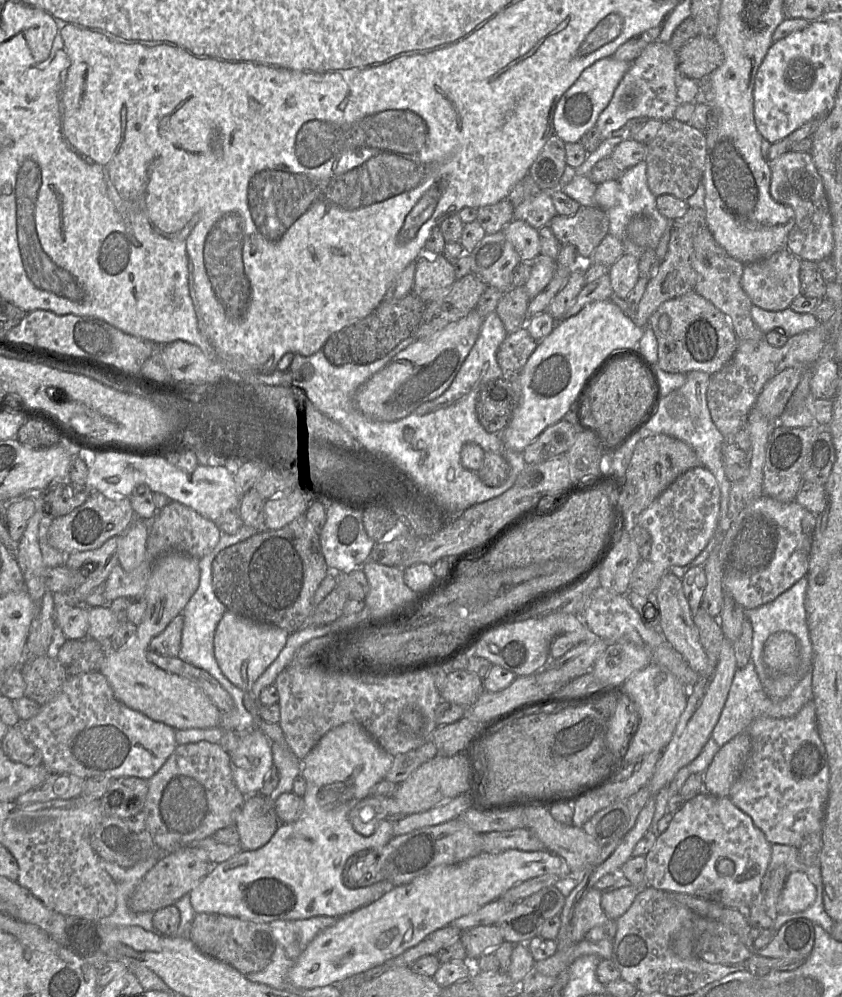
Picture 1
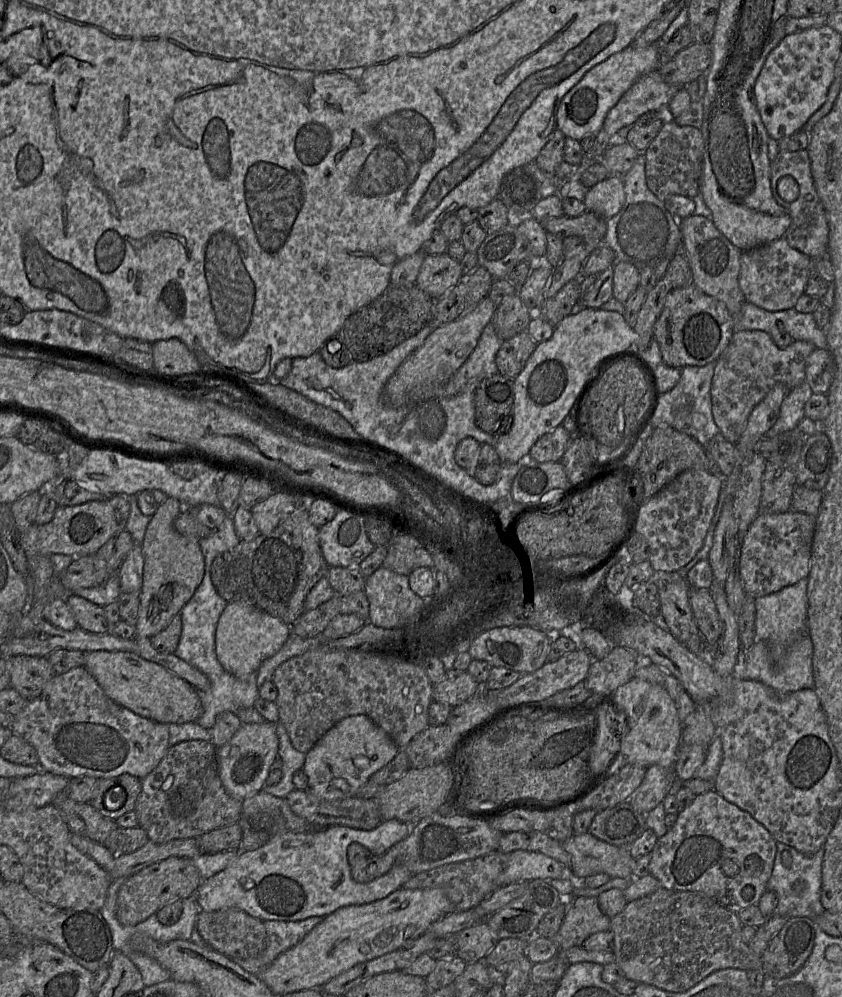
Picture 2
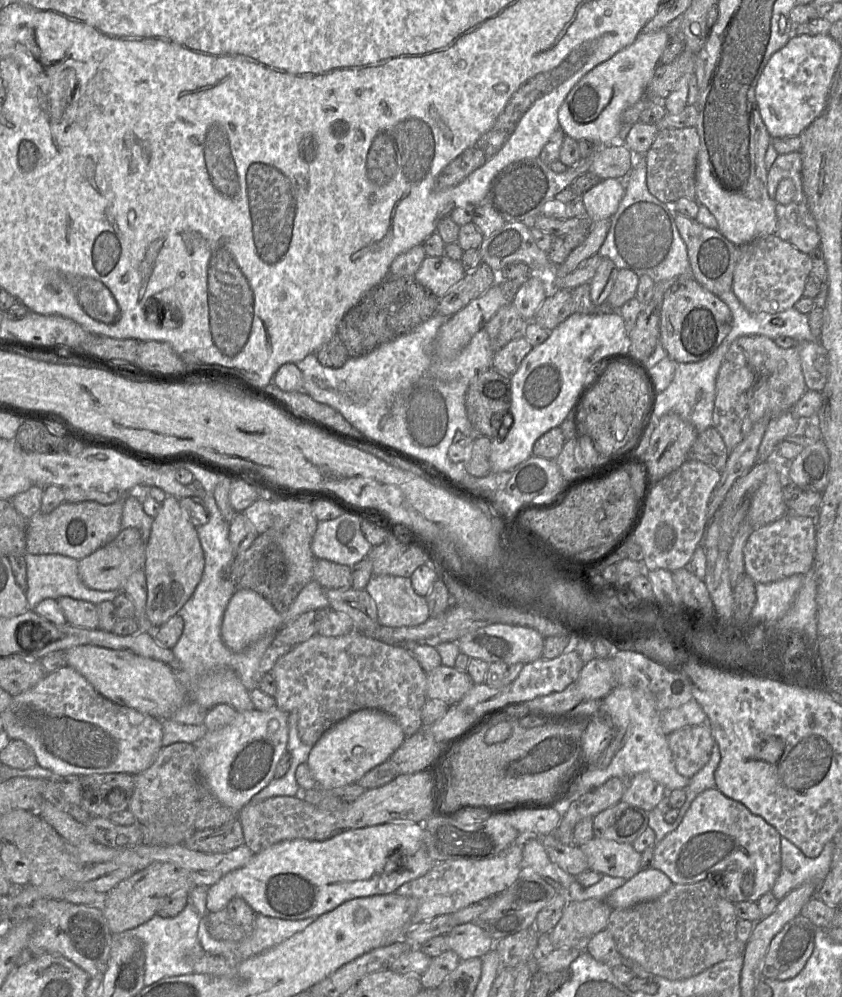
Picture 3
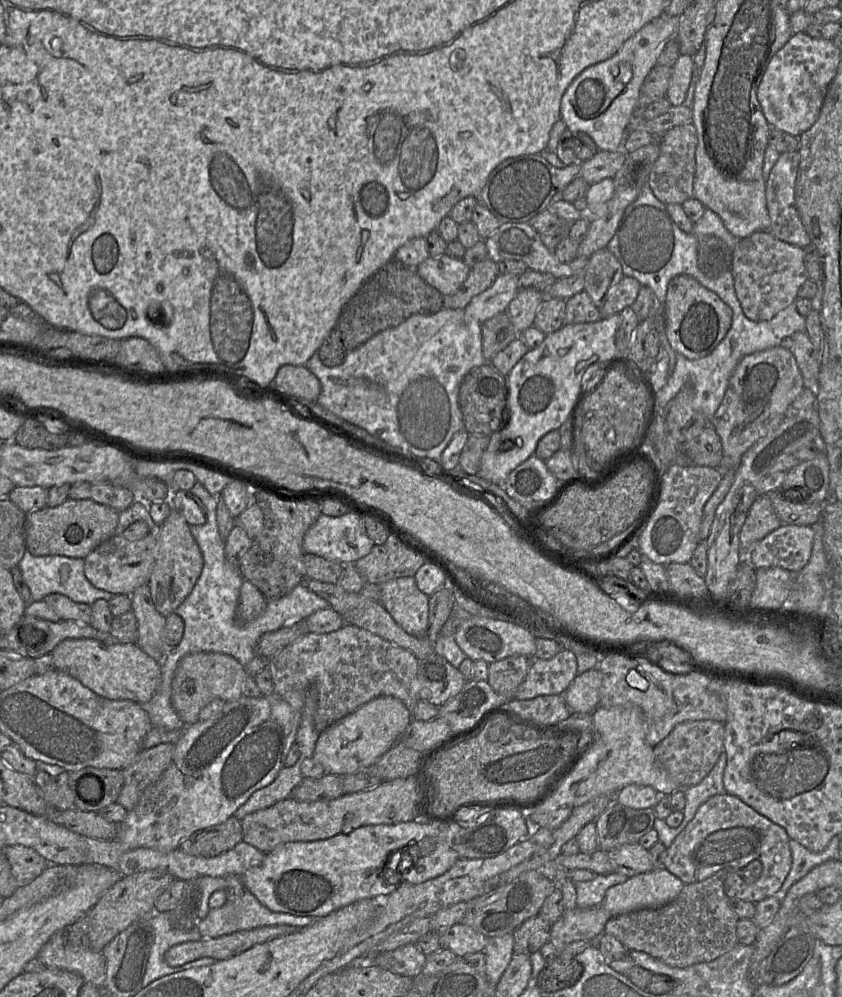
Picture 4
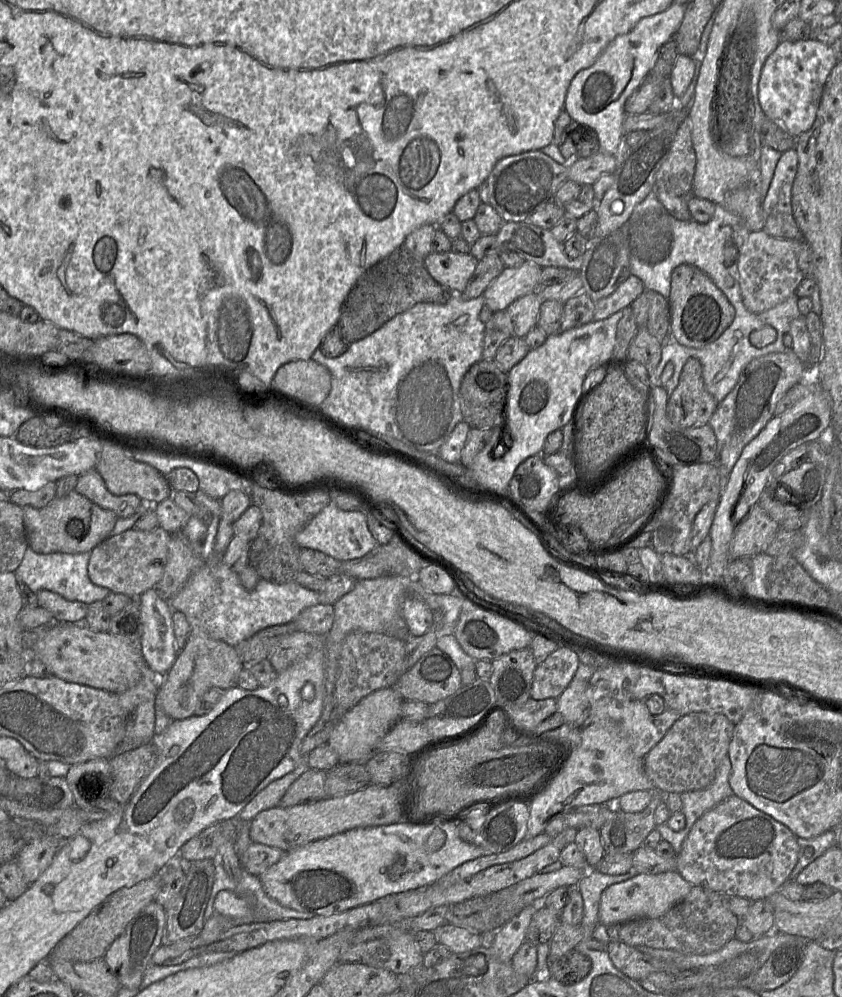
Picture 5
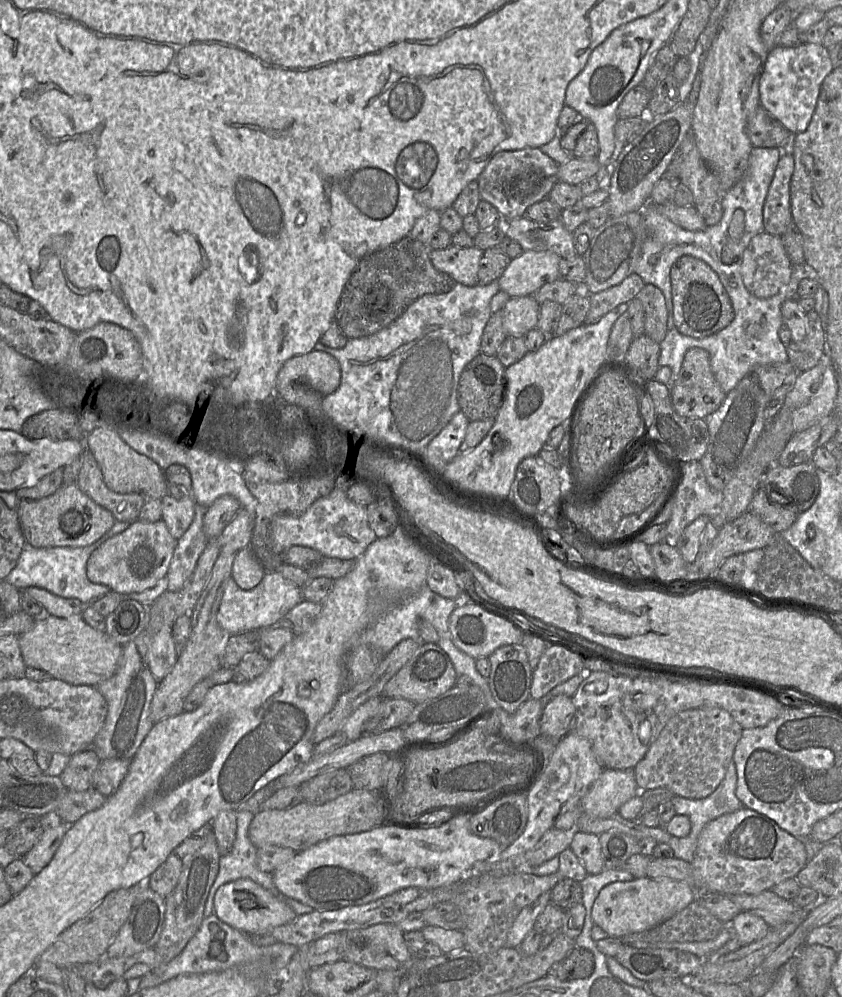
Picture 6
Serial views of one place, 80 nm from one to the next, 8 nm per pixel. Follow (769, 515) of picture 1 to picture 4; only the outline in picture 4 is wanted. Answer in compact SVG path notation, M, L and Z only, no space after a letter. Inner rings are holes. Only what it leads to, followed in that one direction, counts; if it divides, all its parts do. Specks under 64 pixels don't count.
M782 523L744 556L756 569L780 567L799 573L810 560L814 536L812 526Z

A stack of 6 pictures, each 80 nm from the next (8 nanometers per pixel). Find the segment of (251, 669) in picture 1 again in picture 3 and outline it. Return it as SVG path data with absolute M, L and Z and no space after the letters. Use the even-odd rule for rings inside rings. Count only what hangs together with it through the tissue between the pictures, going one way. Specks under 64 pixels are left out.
M237 589L224 612L221 638L228 649L240 652L282 626L281 614L263 596L251 589Z

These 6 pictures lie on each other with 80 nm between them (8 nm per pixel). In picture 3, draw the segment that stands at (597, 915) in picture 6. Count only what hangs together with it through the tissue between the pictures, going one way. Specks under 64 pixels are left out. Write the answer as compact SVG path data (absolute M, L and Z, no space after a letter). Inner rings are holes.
M658 869L641 870L623 886L612 891L606 902L612 910L629 908L660 897L672 885L671 879Z

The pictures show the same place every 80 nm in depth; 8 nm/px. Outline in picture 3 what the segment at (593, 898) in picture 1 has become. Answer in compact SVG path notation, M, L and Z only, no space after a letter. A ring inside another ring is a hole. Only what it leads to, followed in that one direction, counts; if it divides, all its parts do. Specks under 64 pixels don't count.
M568 900L560 921L548 934L553 947L586 951L592 937L607 929L611 913L606 901Z

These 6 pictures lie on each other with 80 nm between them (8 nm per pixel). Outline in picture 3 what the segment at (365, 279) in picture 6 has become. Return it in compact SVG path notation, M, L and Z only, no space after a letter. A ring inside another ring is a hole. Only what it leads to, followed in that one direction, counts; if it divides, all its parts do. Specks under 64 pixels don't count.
M388 276L370 288L342 317L337 333L349 357L368 354L378 346L402 336L436 313L439 298L413 277Z

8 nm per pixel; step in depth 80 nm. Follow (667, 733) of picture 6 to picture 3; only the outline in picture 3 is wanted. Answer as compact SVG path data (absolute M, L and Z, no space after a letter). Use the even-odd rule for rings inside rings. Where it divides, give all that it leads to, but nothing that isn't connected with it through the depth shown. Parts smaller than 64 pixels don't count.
M709 724L685 726L667 737L677 772L689 779L708 763L716 743Z

